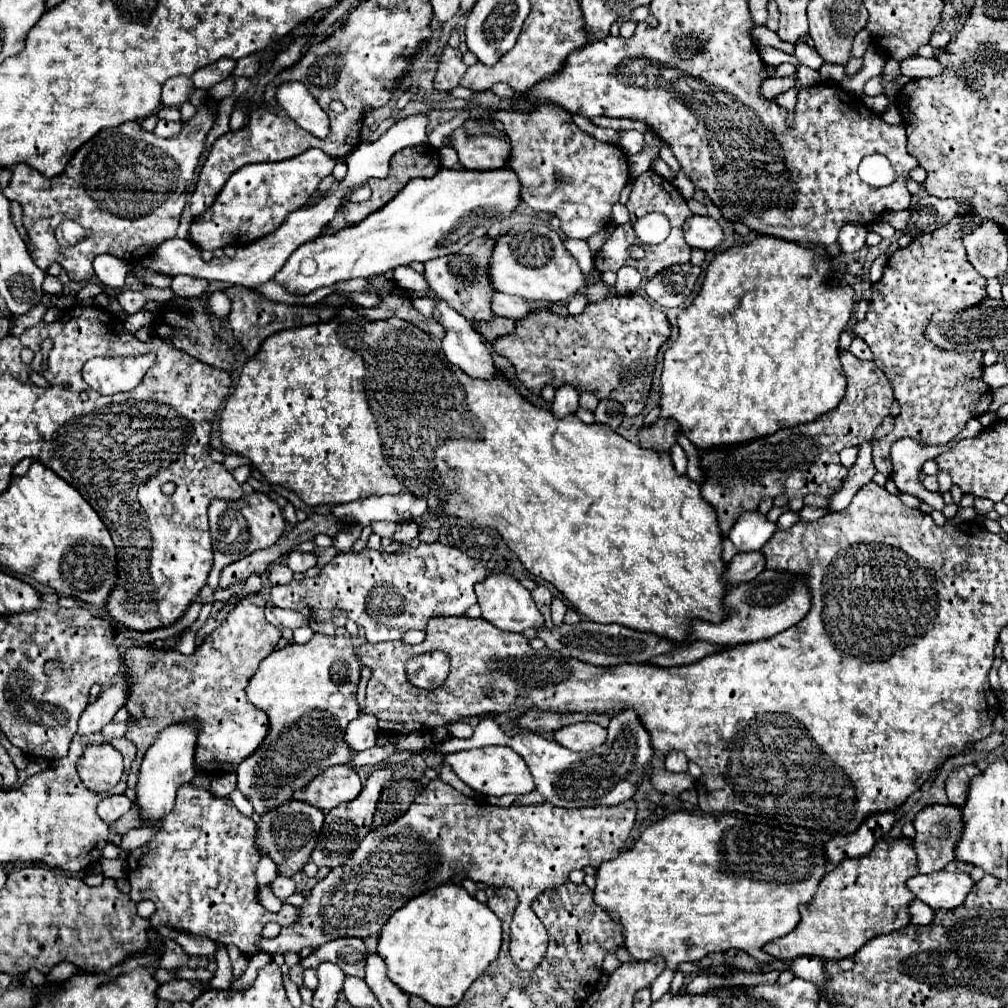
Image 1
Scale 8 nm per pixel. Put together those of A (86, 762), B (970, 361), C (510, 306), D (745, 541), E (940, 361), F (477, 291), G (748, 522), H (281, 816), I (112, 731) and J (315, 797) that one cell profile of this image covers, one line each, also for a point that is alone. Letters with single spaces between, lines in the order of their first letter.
A
B E
C
D G
F
H
I
J

